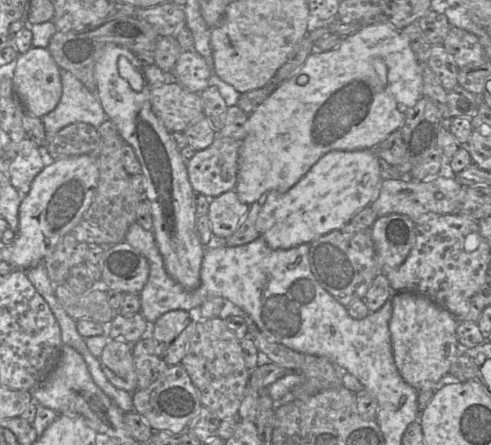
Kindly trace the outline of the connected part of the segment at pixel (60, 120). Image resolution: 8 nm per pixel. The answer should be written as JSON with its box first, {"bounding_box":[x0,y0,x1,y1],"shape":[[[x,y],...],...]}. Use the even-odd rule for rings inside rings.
{"bounding_box":[41,69,108,144],"shape":[[[60,69],[62,94],[57,106],[41,117],[48,144],[62,128],[77,122],[97,128],[108,118],[96,93],[89,91],[82,82],[67,70]]]}

